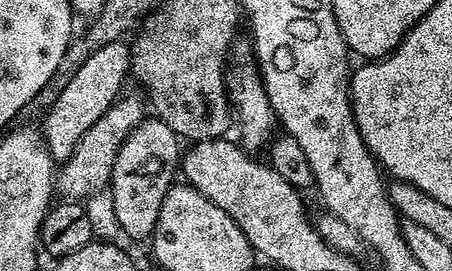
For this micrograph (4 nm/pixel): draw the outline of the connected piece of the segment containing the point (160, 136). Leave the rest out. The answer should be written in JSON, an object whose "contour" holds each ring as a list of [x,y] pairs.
{"contour":[[[155,115],[145,116],[143,123],[122,143],[114,161],[110,192],[114,199],[114,215],[118,215],[118,223],[129,242],[147,242],[151,238],[158,223],[158,211],[162,211],[162,199],[166,199],[166,191],[170,191],[170,187],[177,180],[178,170],[182,165],[180,145],[182,146],[181,138],[177,137],[174,131],[170,131],[170,127],[166,127],[166,123],[162,123]]]}

